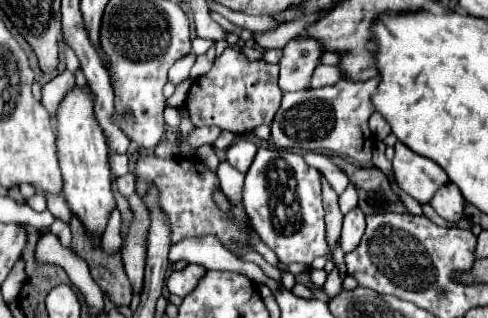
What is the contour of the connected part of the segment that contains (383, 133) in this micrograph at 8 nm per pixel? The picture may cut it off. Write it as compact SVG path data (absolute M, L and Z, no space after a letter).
M373 113L373 115L369 117L369 129L371 129L371 133L373 133L379 141L383 141L383 139L391 133L389 123L387 123L379 113Z

